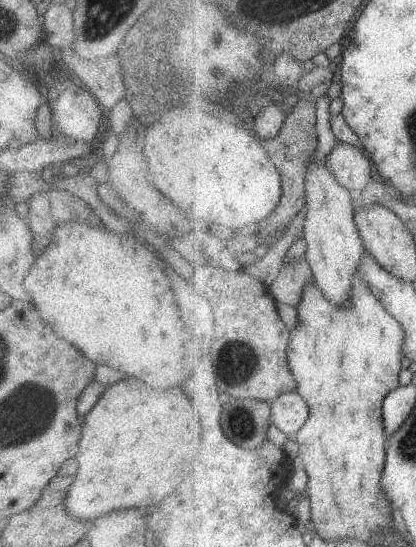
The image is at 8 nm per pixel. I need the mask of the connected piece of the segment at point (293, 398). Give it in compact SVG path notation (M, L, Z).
M297 392L283 393L272 402L272 424L289 438L297 434L310 415L310 406Z

